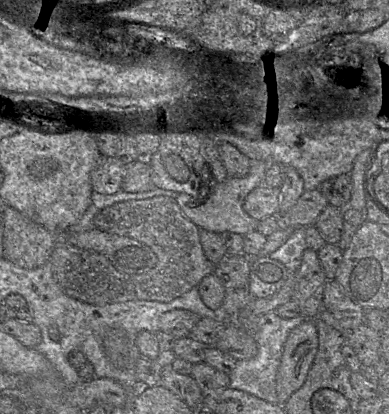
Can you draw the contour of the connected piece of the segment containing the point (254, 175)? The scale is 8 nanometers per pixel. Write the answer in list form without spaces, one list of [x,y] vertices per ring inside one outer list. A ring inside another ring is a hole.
[[[250,160],[249,172],[244,177],[227,178],[221,183],[216,183],[211,194],[202,199],[195,199],[186,193],[179,193],[175,201],[183,215],[199,229],[218,234],[229,232],[244,236],[257,230],[258,220],[250,217],[244,211],[243,203],[252,190],[263,184],[268,164],[270,163]]]

